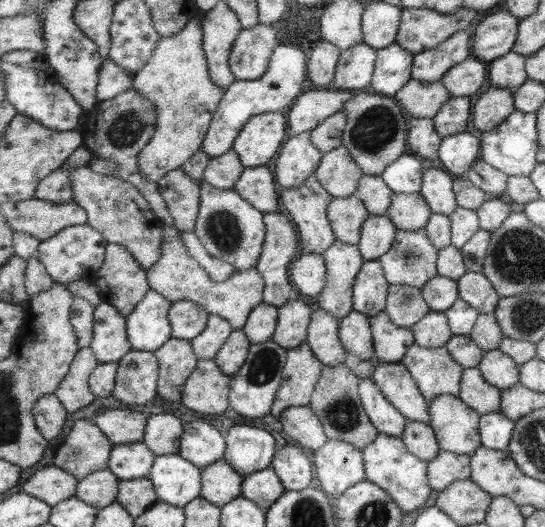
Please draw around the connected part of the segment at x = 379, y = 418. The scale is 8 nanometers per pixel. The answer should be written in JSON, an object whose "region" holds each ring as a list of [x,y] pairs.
{"region":[[[372,377],[362,379],[359,391],[363,407],[371,418],[372,424],[384,434],[401,438],[409,419],[400,412],[385,396]]]}

